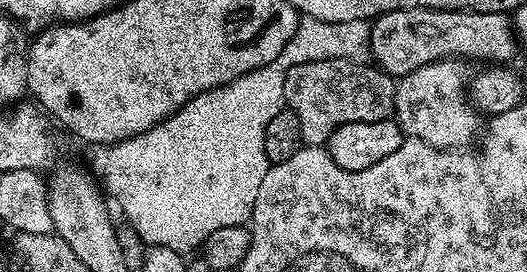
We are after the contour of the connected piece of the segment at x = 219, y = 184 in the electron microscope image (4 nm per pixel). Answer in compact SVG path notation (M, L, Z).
M310 16L298 19L291 42L283 46L283 54L279 54L275 62L267 62L267 66L251 70L223 86L191 98L179 111L143 134L108 145L101 160L100 179L104 191L110 197L113 195L118 206L125 211L138 238L155 248L170 248L189 254L192 248L200 249L205 239L215 234L215 230L223 230L223 226L248 225L253 215L255 194L259 194L263 174L267 174L270 166L263 150L263 134L267 130L267 122L271 122L271 118L283 110L287 70L307 62L364 57L369 47L370 25L368 20L323 22Z

